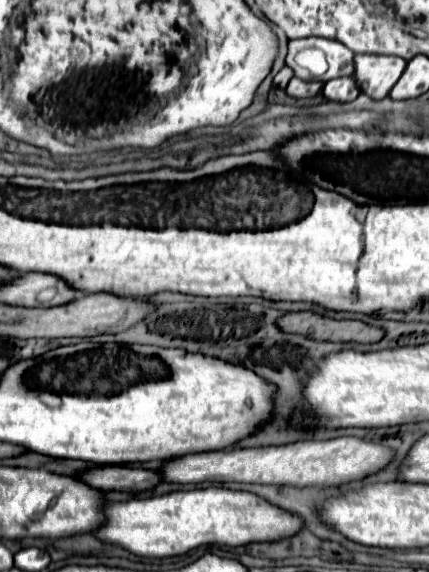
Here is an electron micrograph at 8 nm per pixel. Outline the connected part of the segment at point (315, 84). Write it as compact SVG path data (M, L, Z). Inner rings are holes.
M292 78L290 82L288 82L288 86L286 86L286 92L290 94L290 96L294 96L294 98L310 98L310 96L316 96L320 90L322 90L322 82L318 82L318 80L312 80L312 82L304 82L304 80L300 80L300 78Z

